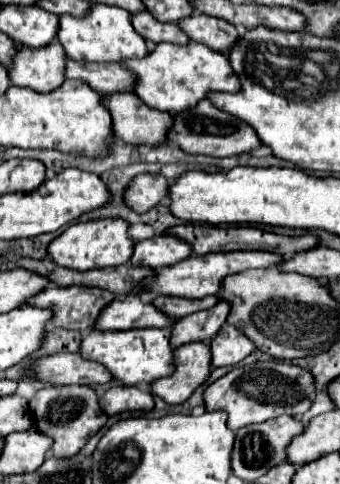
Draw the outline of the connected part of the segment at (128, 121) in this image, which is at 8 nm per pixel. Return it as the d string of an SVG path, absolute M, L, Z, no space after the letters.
M133 94L103 96L103 102L113 118L113 134L123 142L135 146L167 144L165 134L173 126L173 114L153 110Z

